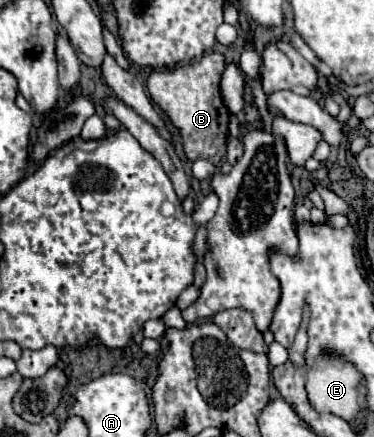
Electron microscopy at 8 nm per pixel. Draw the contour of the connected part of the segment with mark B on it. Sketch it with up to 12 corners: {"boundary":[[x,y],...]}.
{"boundary":[[223,55],[153,69],[151,99],[185,155],[225,161]]}

